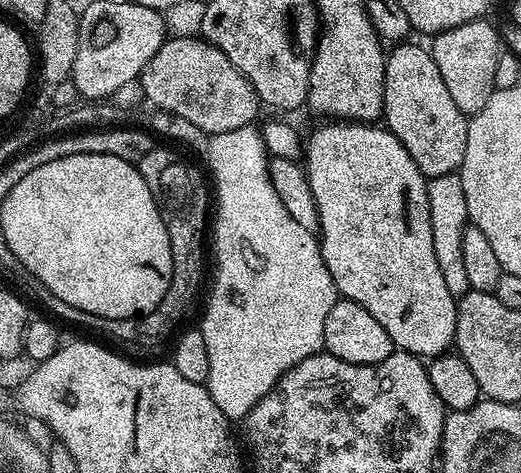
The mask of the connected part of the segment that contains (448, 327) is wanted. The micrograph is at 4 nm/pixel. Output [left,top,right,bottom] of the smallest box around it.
[303,122,458,358]

